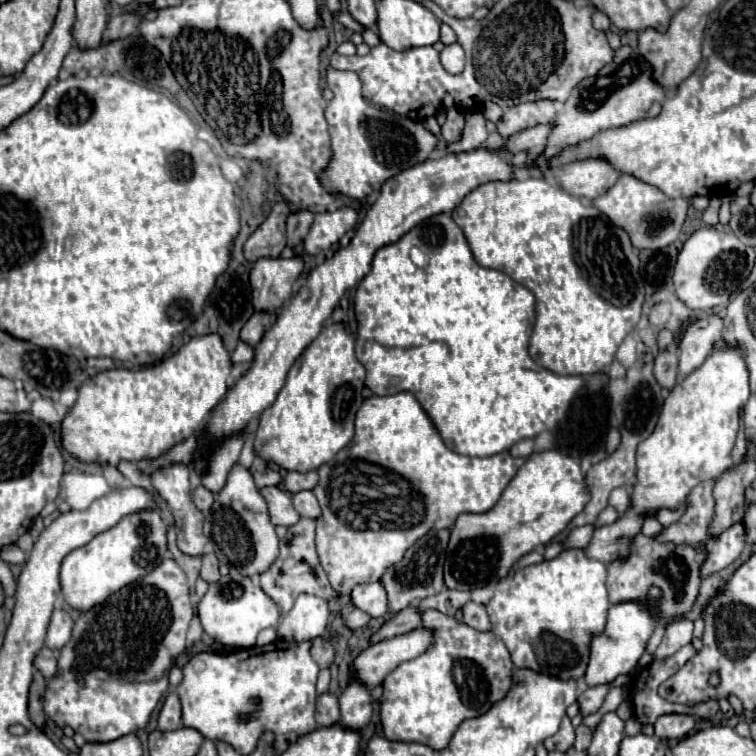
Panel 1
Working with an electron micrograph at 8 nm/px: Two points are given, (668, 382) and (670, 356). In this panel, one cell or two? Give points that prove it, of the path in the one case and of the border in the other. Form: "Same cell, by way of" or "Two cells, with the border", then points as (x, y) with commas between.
Same cell, by way of (670, 375)

